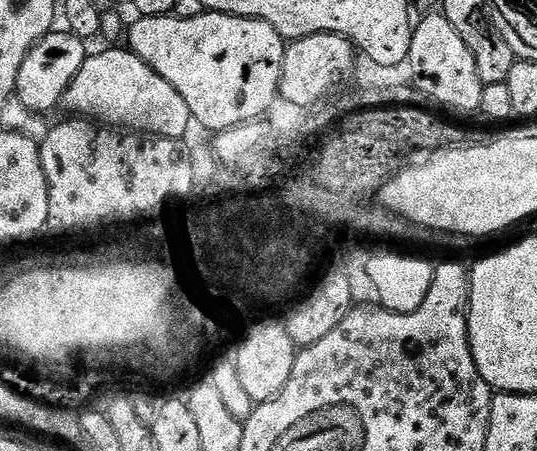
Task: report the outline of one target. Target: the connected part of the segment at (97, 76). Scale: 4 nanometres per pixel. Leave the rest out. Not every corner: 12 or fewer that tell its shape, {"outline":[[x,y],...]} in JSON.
{"outline":[[135,52],[87,55],[62,95],[78,118],[182,140],[188,102]]}

